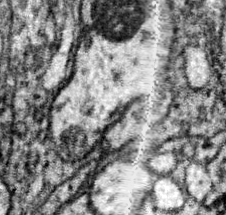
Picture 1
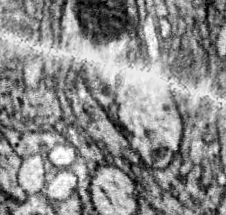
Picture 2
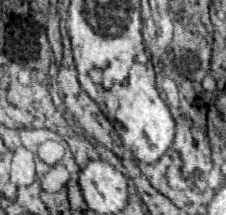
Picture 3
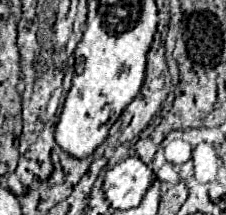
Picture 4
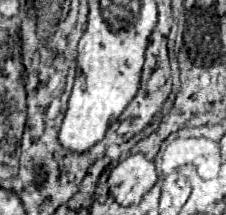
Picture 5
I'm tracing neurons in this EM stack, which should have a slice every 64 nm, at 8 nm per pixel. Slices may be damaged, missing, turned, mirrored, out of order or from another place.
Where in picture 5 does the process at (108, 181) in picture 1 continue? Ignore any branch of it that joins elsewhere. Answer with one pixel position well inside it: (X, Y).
(128, 182)

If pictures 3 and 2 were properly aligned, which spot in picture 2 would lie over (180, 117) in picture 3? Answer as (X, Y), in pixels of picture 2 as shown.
(186, 118)

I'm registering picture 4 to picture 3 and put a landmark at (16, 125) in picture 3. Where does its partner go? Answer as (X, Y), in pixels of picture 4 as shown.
(209, 125)

